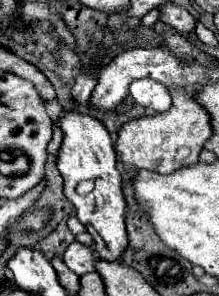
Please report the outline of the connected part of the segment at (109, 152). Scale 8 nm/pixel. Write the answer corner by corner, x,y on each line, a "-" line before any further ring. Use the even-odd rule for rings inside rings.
62,113
58,127
64,131
64,141
58,151
58,171
64,177
64,193
76,207
80,223
92,235
98,259
108,263
120,261
128,247
128,233
124,223
126,201
122,193
122,173
118,169
114,141
100,121
80,113
-
82,179
94,179
94,189
86,195
76,193

